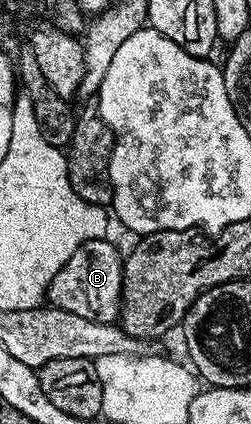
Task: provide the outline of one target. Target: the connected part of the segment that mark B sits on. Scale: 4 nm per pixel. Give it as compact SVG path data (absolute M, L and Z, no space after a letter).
M110 239L90 240L82 244L69 262L51 279L49 300L52 305L81 314L81 318L110 324L118 317L119 298L123 294L124 257L110 244Z

